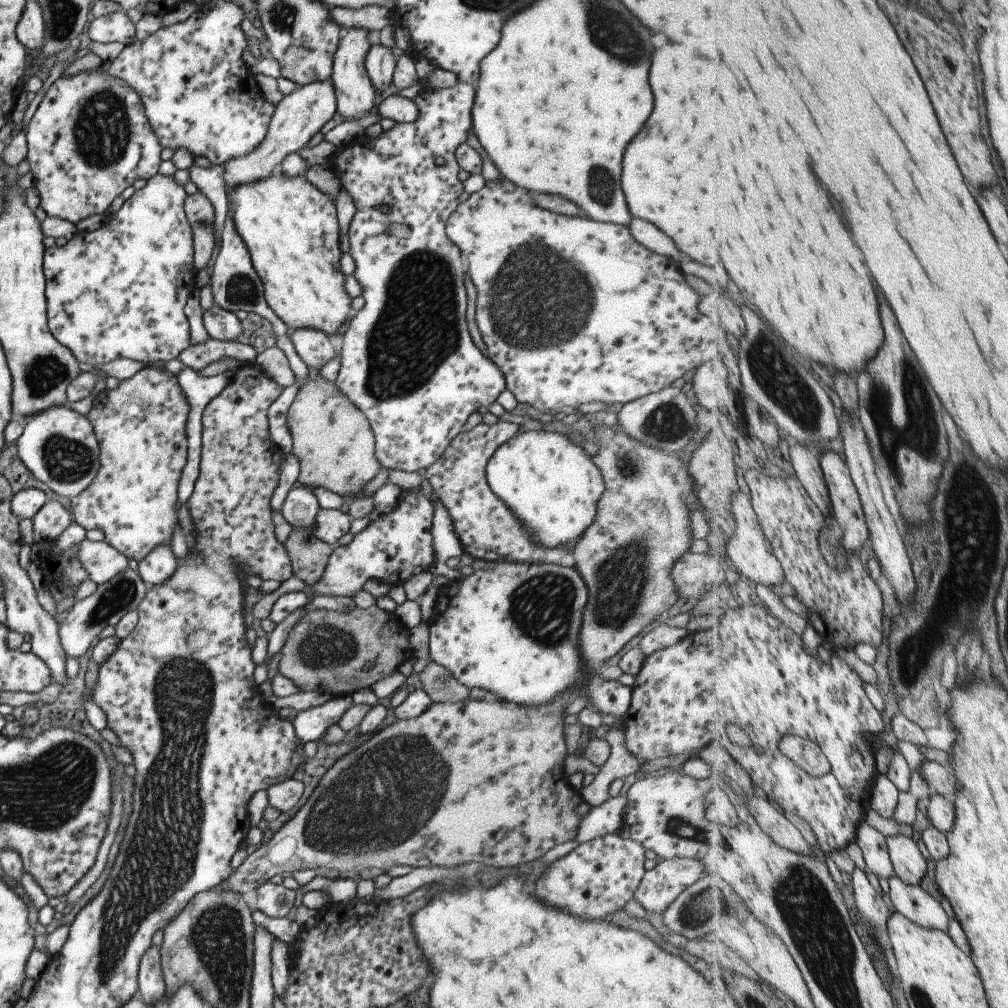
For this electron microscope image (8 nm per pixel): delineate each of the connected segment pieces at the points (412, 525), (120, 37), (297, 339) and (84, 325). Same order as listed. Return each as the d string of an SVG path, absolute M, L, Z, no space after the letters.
M400 488L394 510L372 521L362 532L353 536L352 541L336 547L330 554L326 572L312 587L320 596L350 596L362 591L368 580L379 580L390 585L403 584L412 576L429 570L434 562L434 538L432 522L434 508L422 490Z
M120 10L88 22L84 38L100 44L122 42L126 45L134 41L135 32L135 24Z
M298 328L292 334L291 341L309 370L312 368L316 372L328 364L339 349L333 338L312 328Z
M156 173L139 190L131 190L122 208L95 232L78 231L64 246L45 248L47 321L50 332L74 358L102 367L117 358L162 364L178 358L190 346L184 306L196 287L192 226L184 210L186 192L173 176Z

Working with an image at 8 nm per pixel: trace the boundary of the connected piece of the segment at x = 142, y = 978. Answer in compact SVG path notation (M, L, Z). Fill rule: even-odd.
M148 946L148 950L144 952L141 962L139 964L138 975L138 992L142 993L144 1002L147 1004L154 1004L156 1000L162 998L162 994L165 994L165 980L164 972L162 972L161 954L158 946Z

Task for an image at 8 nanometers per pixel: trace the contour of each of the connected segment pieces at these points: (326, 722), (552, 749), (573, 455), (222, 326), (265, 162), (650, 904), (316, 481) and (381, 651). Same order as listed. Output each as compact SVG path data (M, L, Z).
M352 696L333 697L323 705L298 711L292 720L298 740L302 744L316 741L353 705Z
M574 686L572 690L566 690L560 698L556 698L550 704L544 706L524 706L524 704L510 704L510 702L500 702L498 698L495 701L482 699L470 699L457 702L432 702L428 710L424 710L420 716L414 718L397 720L393 724L385 726L380 732L374 734L369 740L354 750L344 754L338 762L332 764L330 770L322 776L318 782L316 790L310 794L304 806L296 812L294 818L290 818L278 832L266 844L254 852L250 853L246 860L234 869L228 880L219 884L222 890L228 892L250 892L252 889L258 890L262 884L268 882L272 876L284 874L284 872L294 872L294 870L305 870L322 868L322 870L362 871L365 868L392 868L398 864L408 865L411 867L419 866L444 866L444 868L454 868L460 864L470 864L471 862L480 862L485 866L500 866L501 868L518 867L525 862L531 862L546 854L550 848L556 844L562 844L569 840L576 839L576 832L580 826L580 820L590 812L590 805L581 797L581 793L574 790L570 784L565 781L564 761L569 755L566 750L564 740L564 714L568 704L582 690L582 686Z
M528 430L504 442L486 465L490 490L522 522L532 544L572 549L595 520L605 484L592 456L560 432Z
M212 304L210 310L203 310L202 318L210 339L228 343L238 341L244 334L241 320L236 314L220 308L218 304Z
M330 79L304 85L291 94L284 95L284 98L275 104L266 138L260 142L260 146L246 156L232 158L223 164L226 194L238 184L252 184L258 180L266 180L268 176L278 172L286 156L302 150L336 111L336 94Z
M696 858L663 859L644 873L634 899L647 914L662 914L685 888L708 876L704 864Z
M319 374L302 386L288 410L292 434L292 454L300 462L298 482L308 488L328 488L343 496L360 494L379 473L381 466L374 454L375 436L364 412L360 412L336 386Z
M376 604L362 610L337 612L325 608L306 614L290 630L281 649L279 673L292 681L301 691L344 690L346 694L371 687L384 676L394 674L413 660L406 626L394 626L388 611Z

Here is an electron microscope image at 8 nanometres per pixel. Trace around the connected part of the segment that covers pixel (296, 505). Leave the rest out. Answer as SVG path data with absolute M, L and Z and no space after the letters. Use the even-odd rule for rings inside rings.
M292 488L288 491L282 514L292 528L310 528L320 512L318 498L308 488Z

